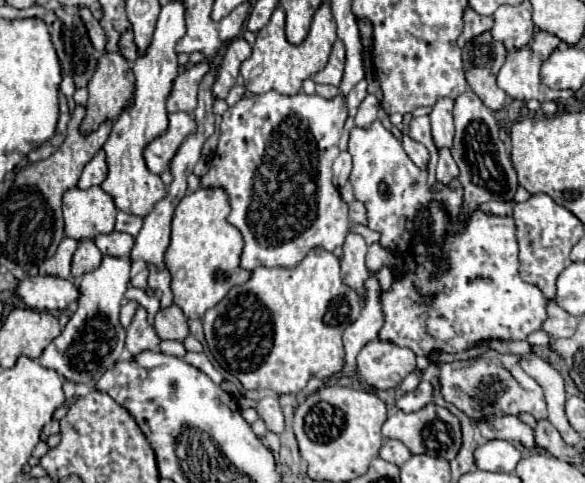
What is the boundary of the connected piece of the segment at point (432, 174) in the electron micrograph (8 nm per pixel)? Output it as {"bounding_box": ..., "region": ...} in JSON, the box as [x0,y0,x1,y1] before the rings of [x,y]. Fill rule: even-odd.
{"bounding_box":[409,115,438,187],"region":[[[428,115],[419,116],[411,120],[411,128],[409,128],[411,138],[415,138],[417,142],[425,144],[430,154],[428,164],[428,184],[433,187],[437,183],[436,166],[438,162],[438,150],[431,135],[430,117]]]}

